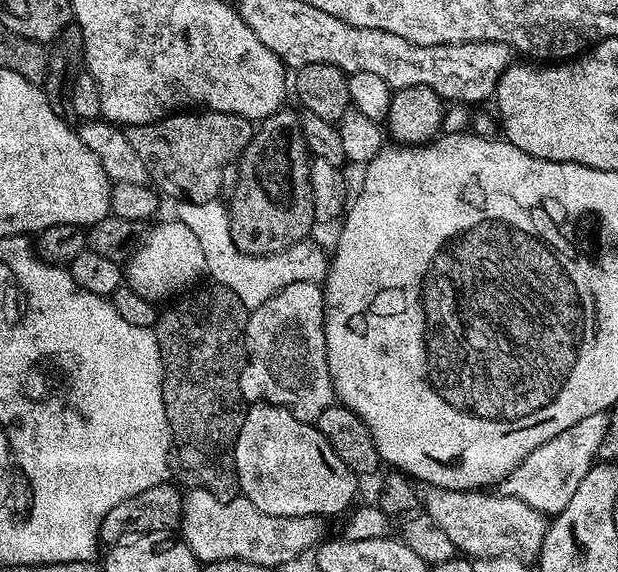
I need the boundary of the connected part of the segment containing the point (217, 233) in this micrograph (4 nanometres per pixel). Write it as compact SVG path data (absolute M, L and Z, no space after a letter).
M221 199L202 203L177 200L173 201L171 206L173 212L171 215L197 237L206 260L209 279L237 294L238 300L246 309L257 308L272 298L278 290L294 282L310 281L320 284L328 277L329 255L312 240L295 243L290 250L280 251L274 255L246 255L234 246L233 239L230 238L227 205Z

